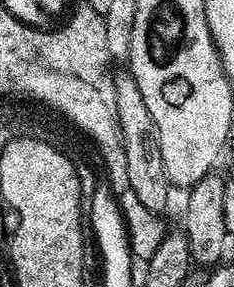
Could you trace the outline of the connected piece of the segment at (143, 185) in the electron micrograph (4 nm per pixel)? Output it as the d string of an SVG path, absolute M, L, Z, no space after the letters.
M127 71L118 72L113 78L116 93L116 112L119 114L120 136L123 137L124 153L127 158L129 190L135 193L140 203L153 214L162 214L169 199L171 184L166 173L162 150L159 148L155 123L143 102L138 83Z

